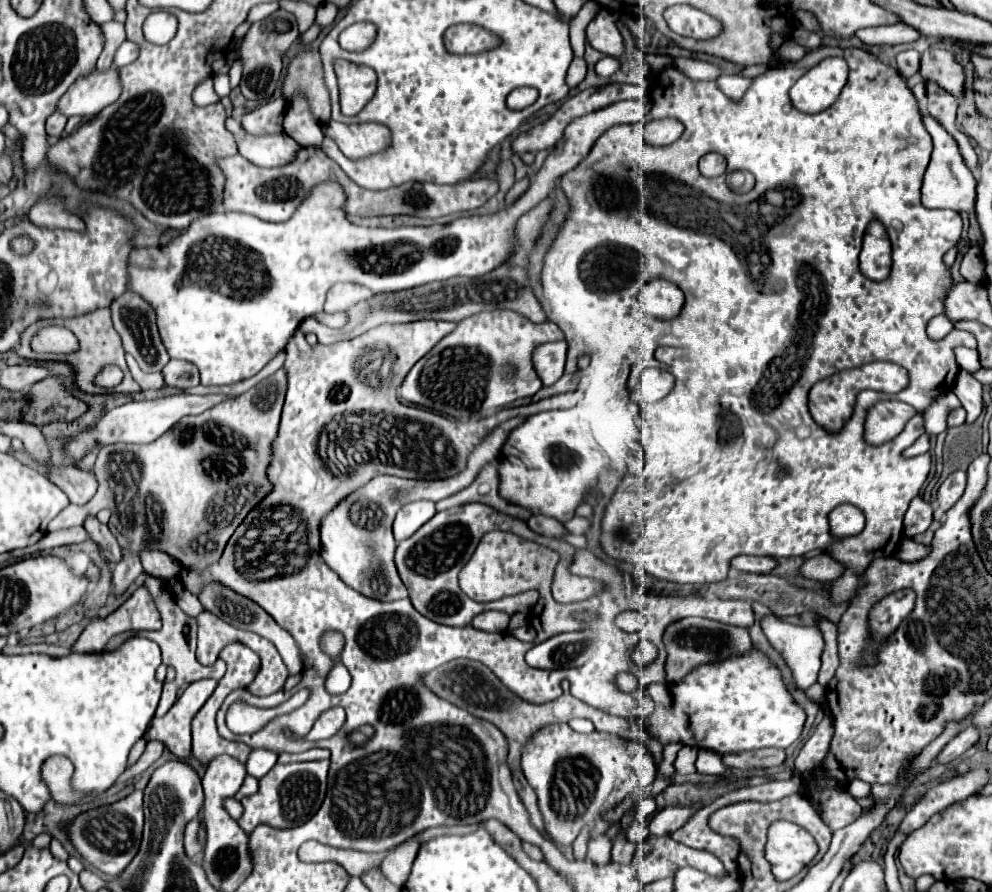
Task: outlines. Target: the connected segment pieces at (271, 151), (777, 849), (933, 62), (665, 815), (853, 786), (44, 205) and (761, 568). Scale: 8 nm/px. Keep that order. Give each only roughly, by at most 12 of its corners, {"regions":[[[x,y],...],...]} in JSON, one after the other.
{"regions":[[[246,134],[238,152],[256,166],[286,166],[298,144],[288,134]],[[790,822],[768,830],[766,860],[802,870],[814,838]],[[948,50],[922,56],[918,74],[956,98],[964,70]],[[664,808],[652,816],[654,836],[672,834],[686,824],[692,808]],[[852,780],[848,792],[852,796],[870,796],[870,784]],[[56,196],[34,204],[28,218],[38,228],[84,232]],[[736,556],[730,564],[742,572],[770,572],[774,558]]]}

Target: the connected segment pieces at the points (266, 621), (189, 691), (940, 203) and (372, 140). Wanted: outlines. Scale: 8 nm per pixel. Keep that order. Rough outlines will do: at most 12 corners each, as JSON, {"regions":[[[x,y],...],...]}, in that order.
{"regions":[[[218,582],[198,598],[226,624],[268,638],[290,674],[302,672],[298,646],[264,608]],[[216,680],[190,684],[146,740],[160,740],[178,758],[192,752],[190,722]],[[930,116],[934,140],[922,204],[968,212],[976,180],[956,140]],[[322,124],[348,158],[364,158],[390,144],[382,124]]]}

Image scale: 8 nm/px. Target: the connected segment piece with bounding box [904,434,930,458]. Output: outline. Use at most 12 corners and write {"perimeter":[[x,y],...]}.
{"perimeter":[[920,436],[910,448],[904,450],[906,458],[928,452],[930,438]]}

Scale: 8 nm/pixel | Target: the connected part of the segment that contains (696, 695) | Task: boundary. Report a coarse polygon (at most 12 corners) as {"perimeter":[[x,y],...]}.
{"perimeter":[[758,650],[698,666],[648,732],[718,754],[802,734]]}

